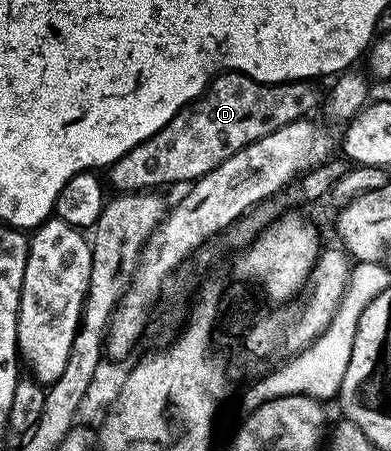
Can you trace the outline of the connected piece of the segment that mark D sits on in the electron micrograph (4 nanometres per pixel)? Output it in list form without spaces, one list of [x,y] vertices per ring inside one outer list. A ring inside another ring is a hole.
[[[230,70],[228,72],[222,72],[213,81],[209,83],[209,87],[205,89],[204,94],[197,98],[194,102],[189,103],[174,116],[167,124],[163,124],[163,128],[159,128],[159,132],[155,132],[155,136],[151,136],[147,140],[143,140],[139,144],[135,144],[135,148],[131,148],[131,152],[127,152],[123,156],[119,156],[119,160],[115,160],[110,166],[107,167],[107,174],[109,174],[108,185],[114,186],[114,191],[123,194],[136,194],[138,192],[153,192],[158,188],[165,188],[161,186],[169,186],[172,182],[185,182],[184,184],[192,184],[197,181],[198,178],[202,178],[207,172],[211,172],[215,168],[219,168],[219,164],[223,164],[223,160],[231,160],[231,156],[235,156],[235,152],[239,152],[243,148],[247,148],[247,144],[255,144],[255,140],[263,140],[263,136],[271,136],[279,128],[283,128],[287,124],[292,122],[300,122],[308,119],[309,114],[317,105],[319,107],[323,102],[323,90],[321,92],[320,86],[313,80],[302,80],[300,82],[260,82],[255,80],[251,76],[241,74],[237,70]]]

